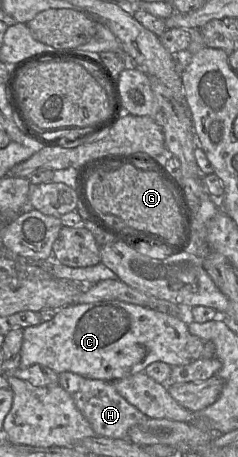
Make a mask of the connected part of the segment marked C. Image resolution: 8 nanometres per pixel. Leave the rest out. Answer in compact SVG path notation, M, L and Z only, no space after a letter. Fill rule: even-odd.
M119 300L69 304L57 310L51 320L23 328L19 367L39 364L57 374L72 372L85 378L111 382L144 371L149 364L156 361L170 366L187 365L201 357L207 342L189 332L188 320L185 314L168 314Z

